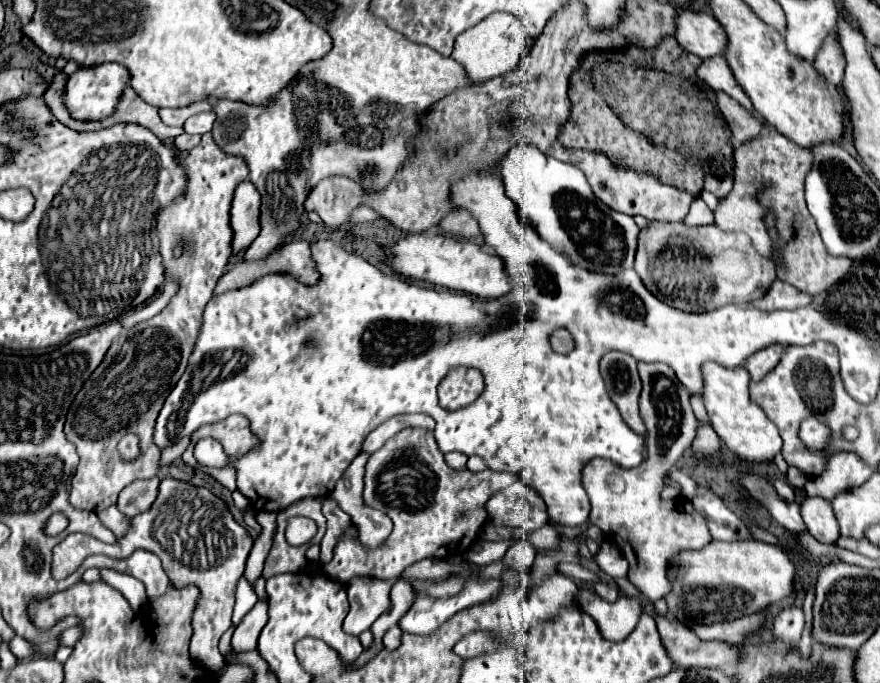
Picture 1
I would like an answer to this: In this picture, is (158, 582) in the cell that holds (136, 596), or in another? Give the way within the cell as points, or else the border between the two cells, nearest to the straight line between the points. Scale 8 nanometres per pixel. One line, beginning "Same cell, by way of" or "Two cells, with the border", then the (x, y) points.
Two cells, with the border (114, 570), (141, 580), (150, 600)

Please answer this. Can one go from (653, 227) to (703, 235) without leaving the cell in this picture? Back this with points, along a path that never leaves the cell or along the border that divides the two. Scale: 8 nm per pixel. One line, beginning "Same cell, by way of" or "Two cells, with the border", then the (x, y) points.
Same cell, by way of (666, 231)

